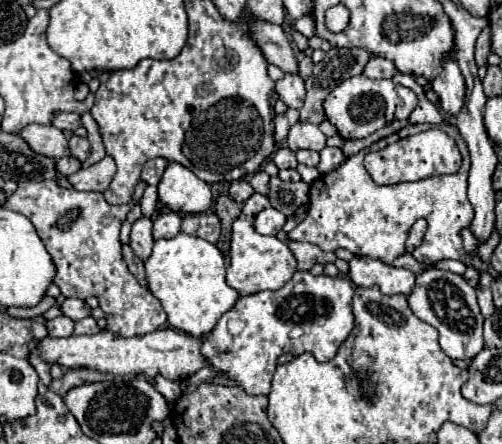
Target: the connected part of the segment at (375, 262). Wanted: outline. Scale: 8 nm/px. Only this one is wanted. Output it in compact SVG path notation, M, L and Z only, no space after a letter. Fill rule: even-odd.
M354 256L348 264L350 264L348 278L352 280L354 286L370 288L378 284L384 294L408 296L408 292L412 292L416 276L408 268L396 268L380 258L370 258L370 256Z

